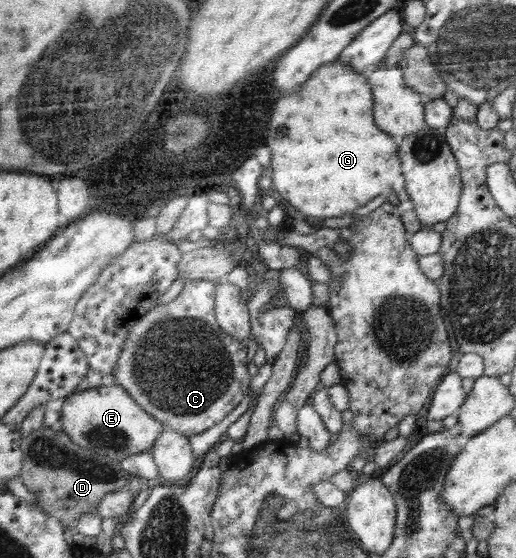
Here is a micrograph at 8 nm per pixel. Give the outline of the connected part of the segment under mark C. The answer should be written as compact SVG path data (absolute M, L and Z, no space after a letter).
M192 280L175 300L154 307L134 323L116 371L116 382L126 387L144 410L190 438L224 422L250 394L248 340L240 342L216 322L216 284L212 284L210 280Z

